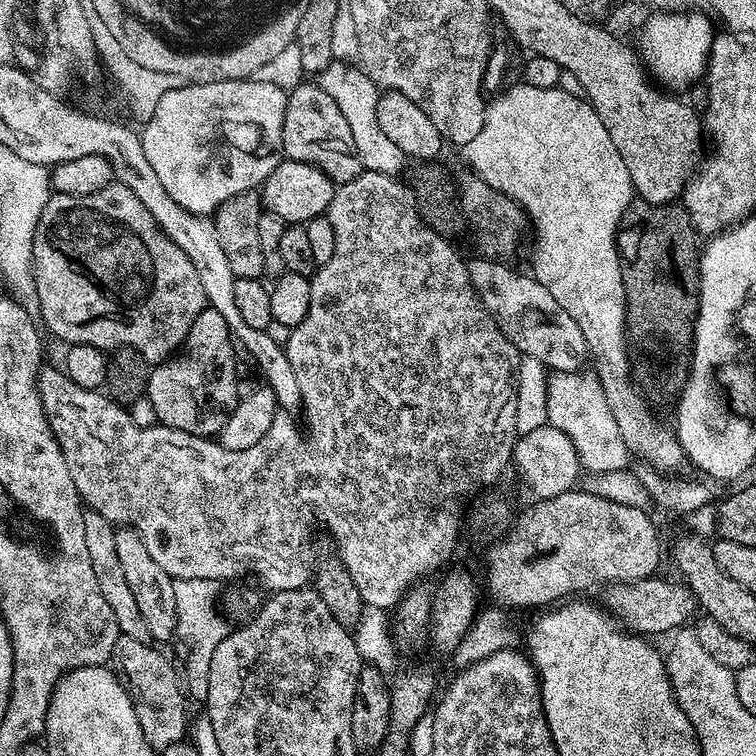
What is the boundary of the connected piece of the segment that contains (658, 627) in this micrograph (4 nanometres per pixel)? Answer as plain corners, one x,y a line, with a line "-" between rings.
661,578
633,580
631,584
609,584
603,589
603,607
613,621
619,622
627,631
645,638
660,636
663,632
675,633
683,629
688,619
693,619
692,611
697,611
696,597
683,583
671,584

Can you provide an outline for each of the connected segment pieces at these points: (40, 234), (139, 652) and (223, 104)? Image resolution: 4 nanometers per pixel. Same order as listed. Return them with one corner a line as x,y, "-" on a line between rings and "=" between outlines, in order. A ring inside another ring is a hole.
119,182
85,196
49,195
34,230
32,281
36,287
34,303
40,307
45,326
65,340
65,345
89,344
101,350
133,348
152,366
163,364
183,345
194,318
208,303
194,262
164,235
138,194
=
120,635
118,642
114,642
112,651
111,667
115,669
120,677
121,684
128,689
128,695
132,697
132,705
138,714
138,726
142,728
142,734
146,742
152,748
162,750
166,746
174,746
174,742
185,739
184,731
188,728
188,712
184,709
184,700
186,701
186,692
182,687
182,676
176,668
159,652
148,640
139,640
129,636
=
227,80
226,82
210,82
209,84
189,84
185,83
178,89
170,89
159,99
154,106
153,116
147,124
143,125
140,141
142,150
146,150
146,158
158,174
162,186
166,186
166,194
178,202
186,210
190,210
195,216
211,217
217,208
221,208
226,201
234,198
243,192
250,192
259,189
264,183
264,179
280,165
282,159
282,118
286,114
286,102
288,101
286,92
269,82
256,82
254,80

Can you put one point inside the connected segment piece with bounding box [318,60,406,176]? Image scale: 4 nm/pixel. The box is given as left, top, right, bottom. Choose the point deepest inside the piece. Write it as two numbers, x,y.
356,95

